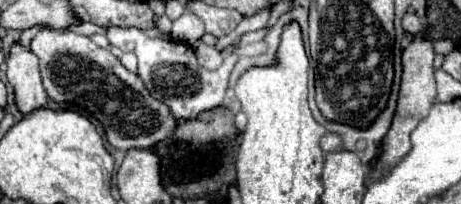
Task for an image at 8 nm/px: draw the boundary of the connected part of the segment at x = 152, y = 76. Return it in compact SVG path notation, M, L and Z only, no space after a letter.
M109 28L107 32L109 44L121 48L123 52L133 52L139 60L139 76L153 98L167 104L175 120L189 120L195 118L199 112L217 108L223 104L229 74L237 62L237 54L229 54L219 70L207 70L199 66L195 52L191 46L185 46L181 42L167 42L161 38L149 38L139 28Z

